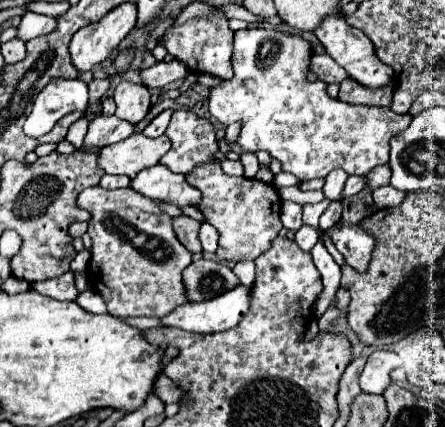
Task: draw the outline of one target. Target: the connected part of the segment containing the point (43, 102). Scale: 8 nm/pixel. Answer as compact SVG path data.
M52 78L36 96L32 112L24 124L24 132L32 138L38 138L46 134L62 116L86 110L88 110L88 86L84 80Z

